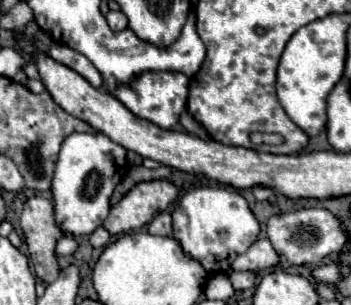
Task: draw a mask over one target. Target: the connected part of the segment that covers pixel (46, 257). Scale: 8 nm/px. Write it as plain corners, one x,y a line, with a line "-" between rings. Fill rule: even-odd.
42,196
28,198
24,202
20,226
22,226
30,260
34,264
38,278
44,280
46,284
54,282
60,274
54,246
56,246
56,240
60,240
64,234
54,224
52,202

